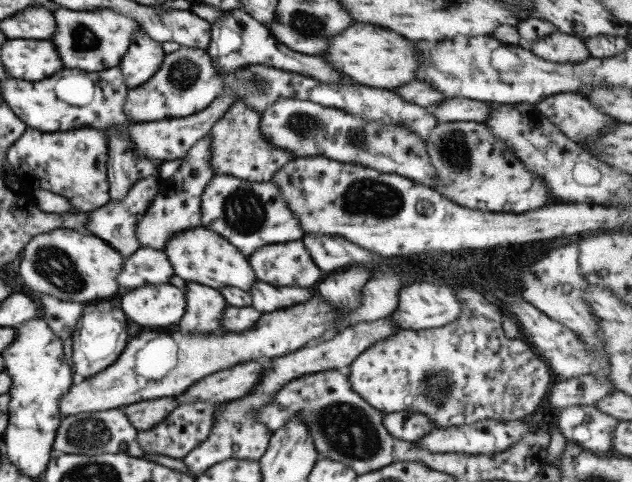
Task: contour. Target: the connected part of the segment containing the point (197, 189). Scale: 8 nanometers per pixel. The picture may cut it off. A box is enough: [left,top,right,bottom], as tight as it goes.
[135,132,215,250]

